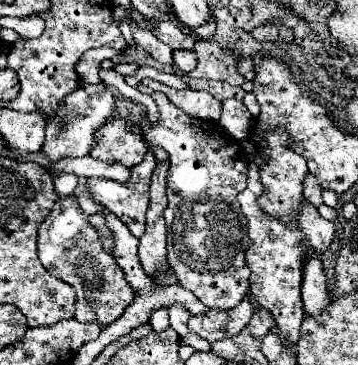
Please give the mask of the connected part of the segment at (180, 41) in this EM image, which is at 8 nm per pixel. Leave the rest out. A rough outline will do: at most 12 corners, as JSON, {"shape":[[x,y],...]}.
{"shape":[[175,19],[159,23],[155,35],[171,49],[193,49],[195,37],[187,35]]}

